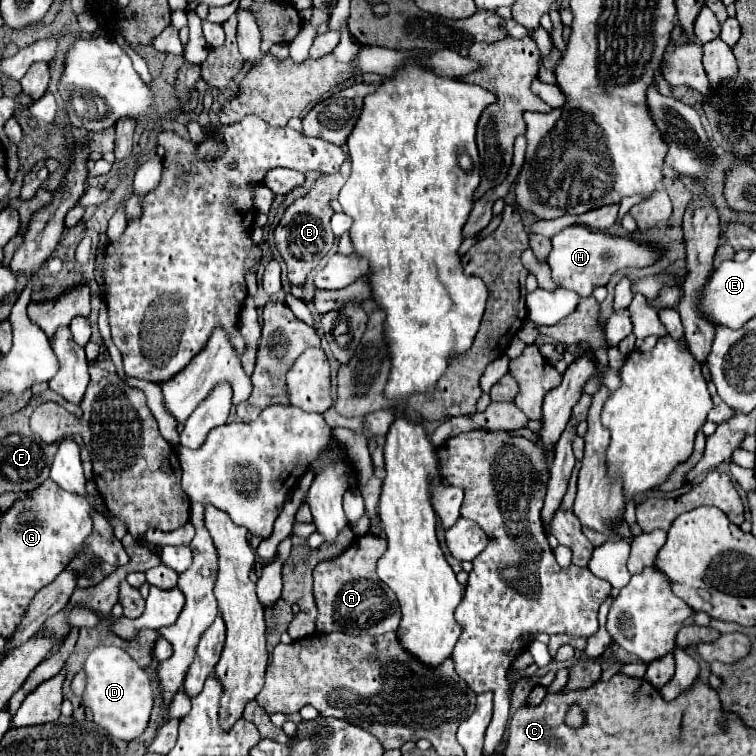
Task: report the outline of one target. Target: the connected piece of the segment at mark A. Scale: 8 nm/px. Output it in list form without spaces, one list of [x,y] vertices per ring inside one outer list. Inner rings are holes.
[[[362,536],[352,542],[338,558],[324,560],[314,568],[314,600],[318,606],[316,630],[322,634],[344,632],[350,636],[378,636],[398,630],[400,606],[396,594],[376,576],[376,562],[386,550],[386,540]]]

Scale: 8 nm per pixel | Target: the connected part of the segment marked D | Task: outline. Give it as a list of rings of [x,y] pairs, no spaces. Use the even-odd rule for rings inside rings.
[[[96,646],[88,654],[82,670],[86,672],[82,704],[92,710],[94,722],[118,740],[130,742],[138,738],[148,726],[156,698],[154,684],[148,674],[128,656],[126,650],[118,646]]]

